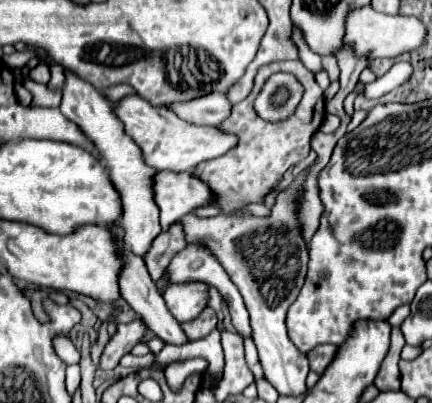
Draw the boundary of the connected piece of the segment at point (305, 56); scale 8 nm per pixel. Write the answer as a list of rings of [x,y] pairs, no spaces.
[[[294,28],[292,38],[294,38],[294,42],[298,44],[298,50],[300,50],[300,62],[304,62],[304,66],[306,66],[310,72],[314,72],[314,74],[322,72],[322,70],[324,70],[324,66],[322,66],[322,58],[320,58],[318,54],[314,54],[314,52],[306,46],[302,34],[300,34],[296,28]]]

